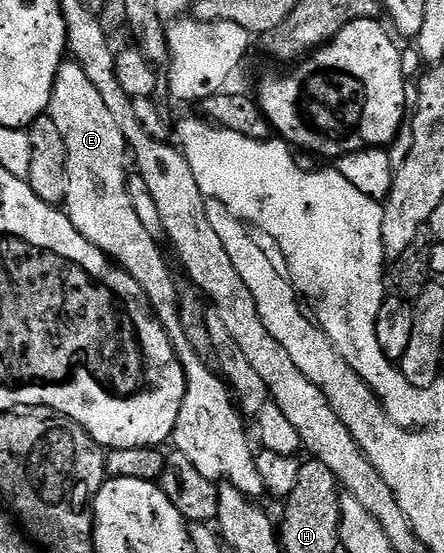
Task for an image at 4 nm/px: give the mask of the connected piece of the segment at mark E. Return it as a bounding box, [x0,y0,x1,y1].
[47,62,265,497]

